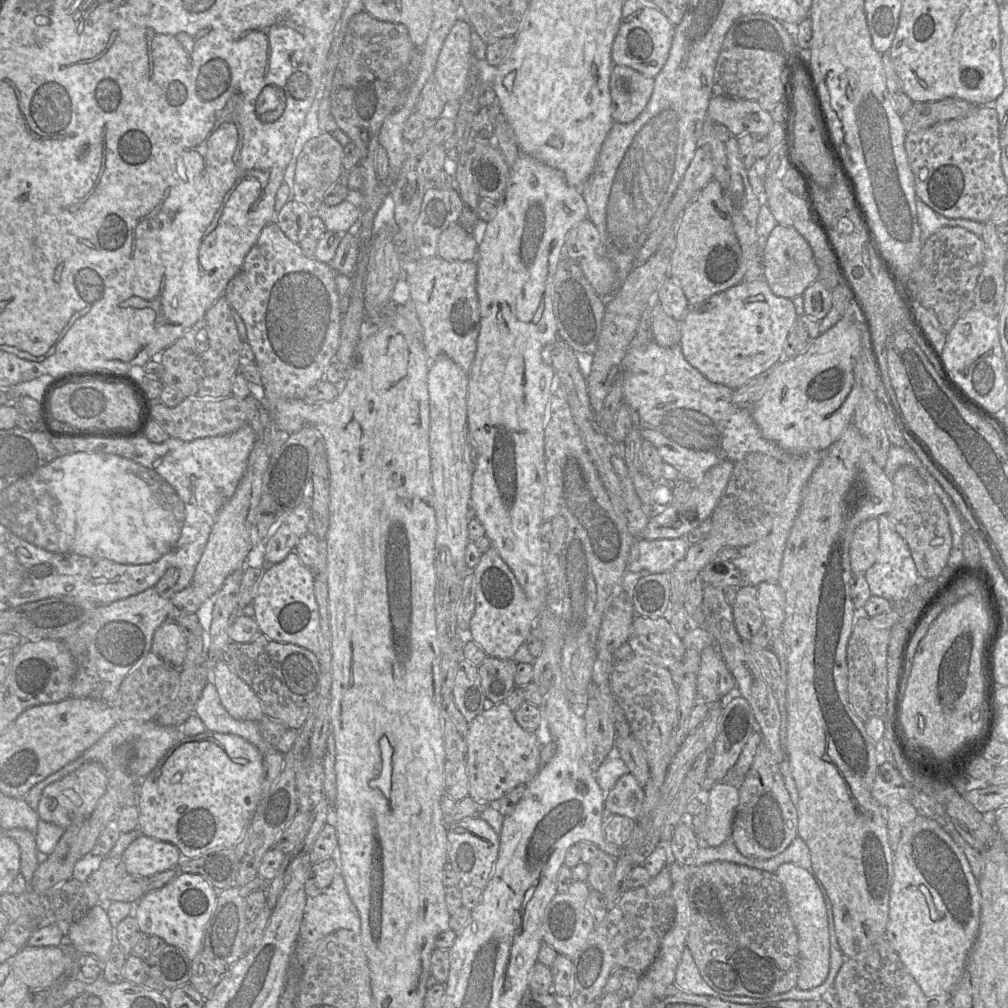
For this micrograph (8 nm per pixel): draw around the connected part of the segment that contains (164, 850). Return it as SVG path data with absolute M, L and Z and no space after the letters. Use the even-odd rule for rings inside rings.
M141 835L122 854L127 874L149 878L178 867L182 856L172 843Z

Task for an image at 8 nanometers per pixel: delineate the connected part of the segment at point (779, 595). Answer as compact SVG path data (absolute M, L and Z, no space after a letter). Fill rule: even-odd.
M762 582L757 587L757 601L763 625L781 628L785 618L785 594L778 583Z

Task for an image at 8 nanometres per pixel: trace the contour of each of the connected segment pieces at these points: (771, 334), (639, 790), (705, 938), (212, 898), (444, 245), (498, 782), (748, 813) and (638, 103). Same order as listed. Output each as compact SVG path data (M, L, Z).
M764 278L754 280L744 280L737 285L730 287L729 289L717 293L704 301L702 304L690 307L683 320L680 322L680 347L681 351L690 365L695 367L705 378L709 381L721 384L735 390L740 388L749 380L757 377L761 373L768 373L768 371L784 357L783 350L784 344L788 337L788 334L797 320L797 314L792 299L776 296L769 288Z
M631 773L622 775L604 800L604 808L611 814L636 821L645 800L644 788L640 787Z
M726 861L691 868L691 924L686 940L705 982L729 996L763 998L797 987L798 935L775 873Z
M181 872L163 887L146 892L135 903L133 916L141 932L160 937L167 945L179 947L193 961L202 947L205 928L215 911L217 896L218 891L202 876Z
M457 222L440 235L437 255L448 261L476 262L478 245L472 231L467 231Z
M504 703L482 711L470 723L467 736L466 771L469 794L476 802L492 803L519 785L527 785L540 770L542 745L533 732L524 730Z
M762 741L752 765L737 786L738 805L731 837L738 851L747 858L769 859L784 851L797 836L797 808L785 788L779 764Z
M613 64L609 80L611 117L615 123L630 123L647 105L654 79L624 65Z

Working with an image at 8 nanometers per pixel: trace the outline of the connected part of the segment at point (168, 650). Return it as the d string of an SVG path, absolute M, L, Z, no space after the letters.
M167 619L154 632L151 652L180 669L185 659L186 640L175 621Z

